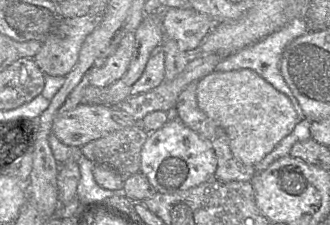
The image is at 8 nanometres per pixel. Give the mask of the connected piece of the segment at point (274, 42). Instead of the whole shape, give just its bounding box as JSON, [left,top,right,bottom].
[215,17,310,120]

